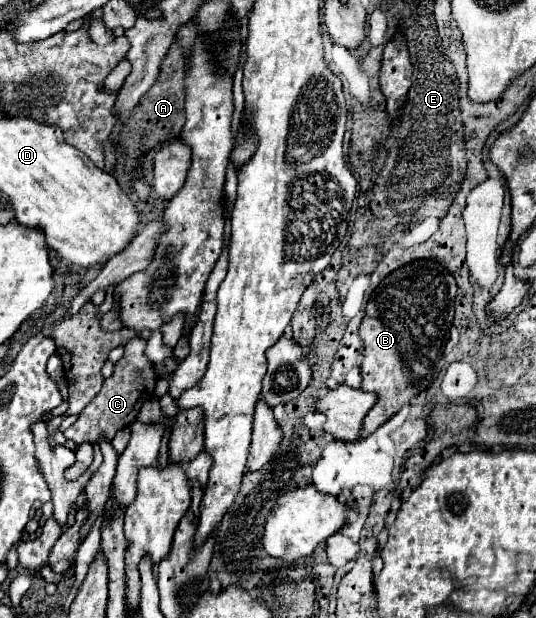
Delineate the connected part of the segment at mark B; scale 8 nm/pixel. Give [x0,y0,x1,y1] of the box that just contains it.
[360,260,456,440]

